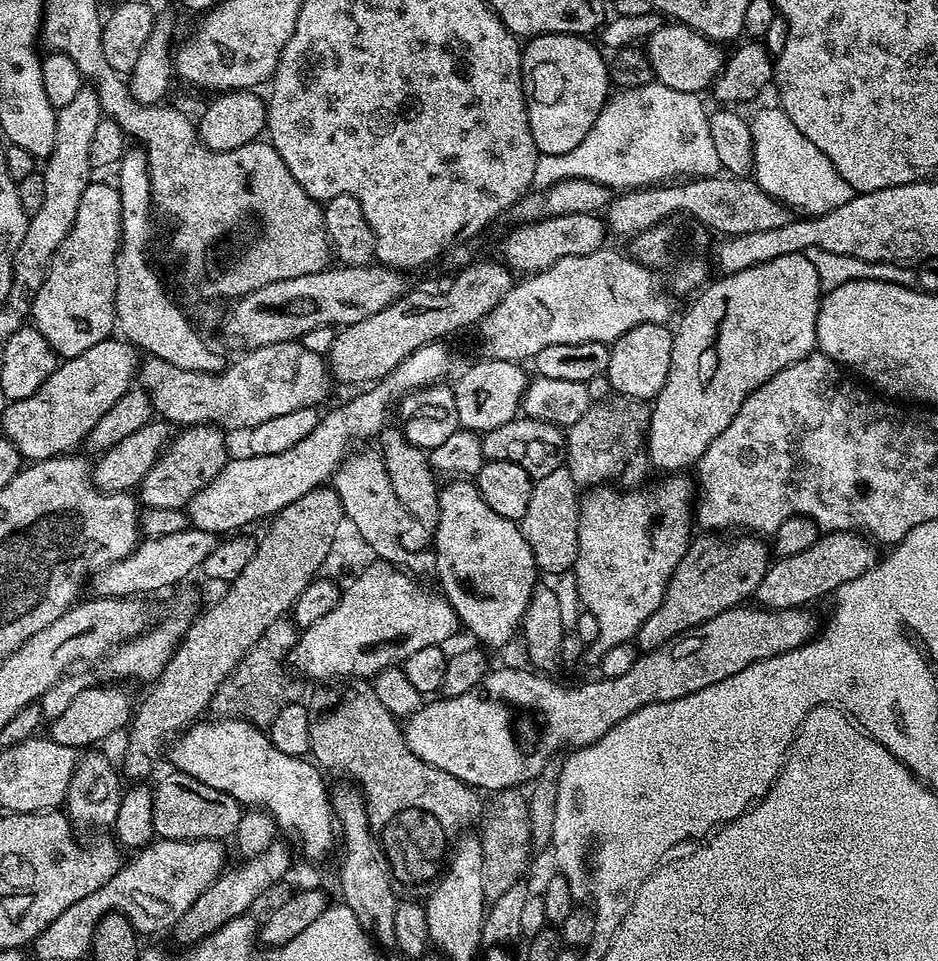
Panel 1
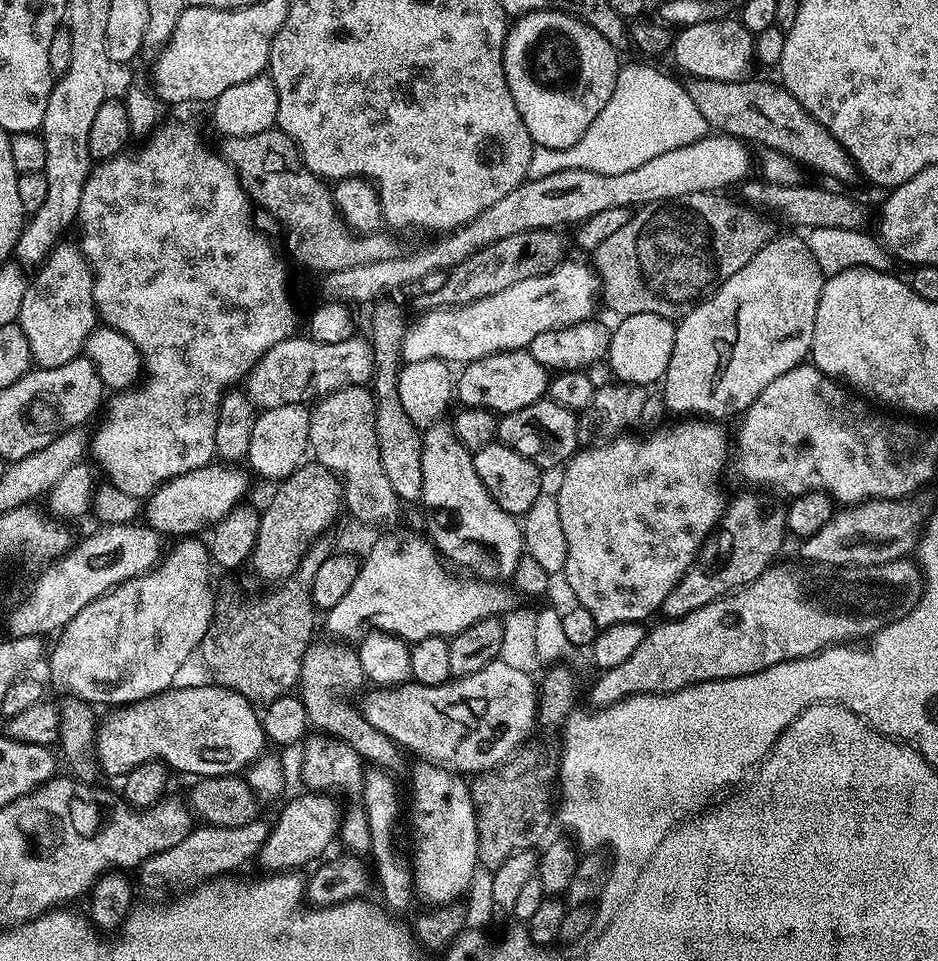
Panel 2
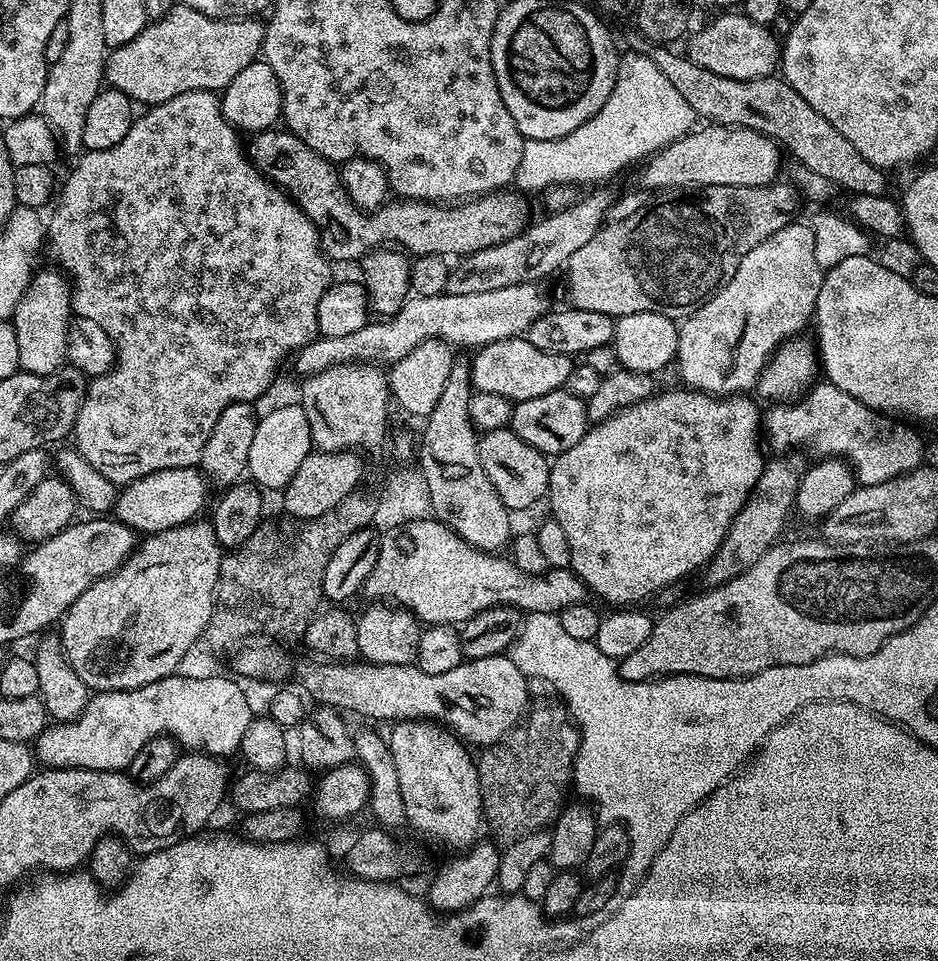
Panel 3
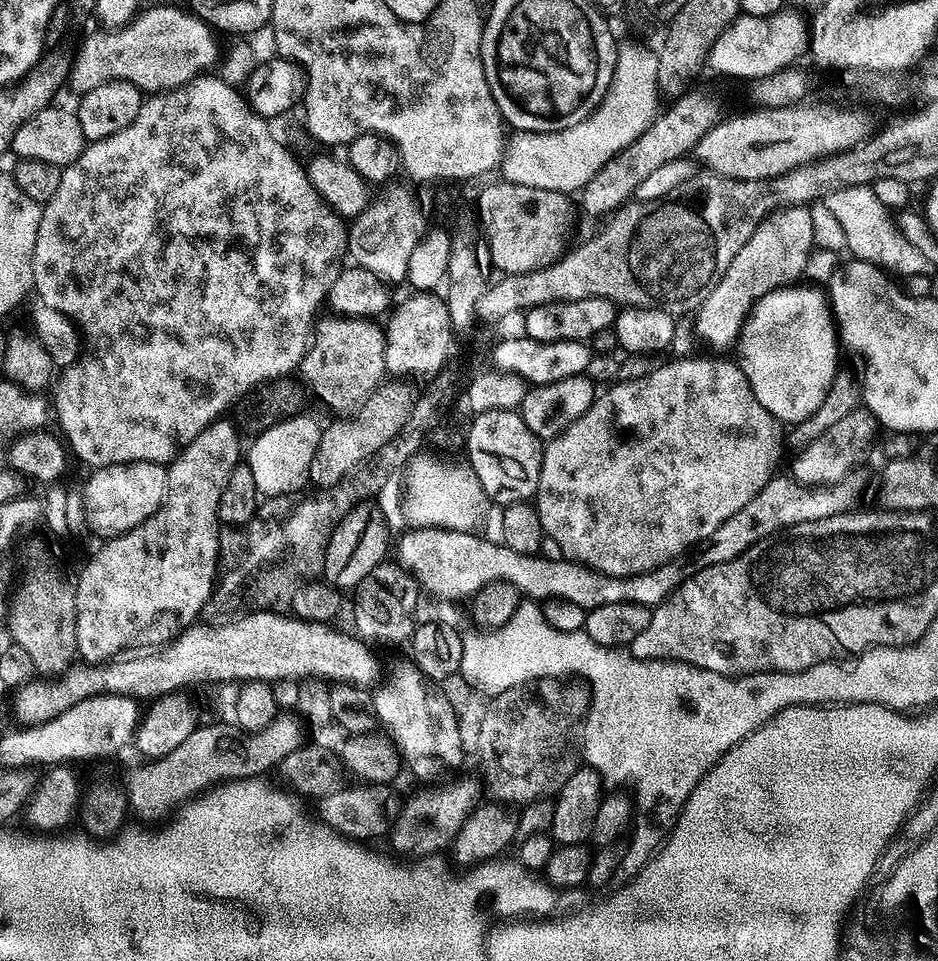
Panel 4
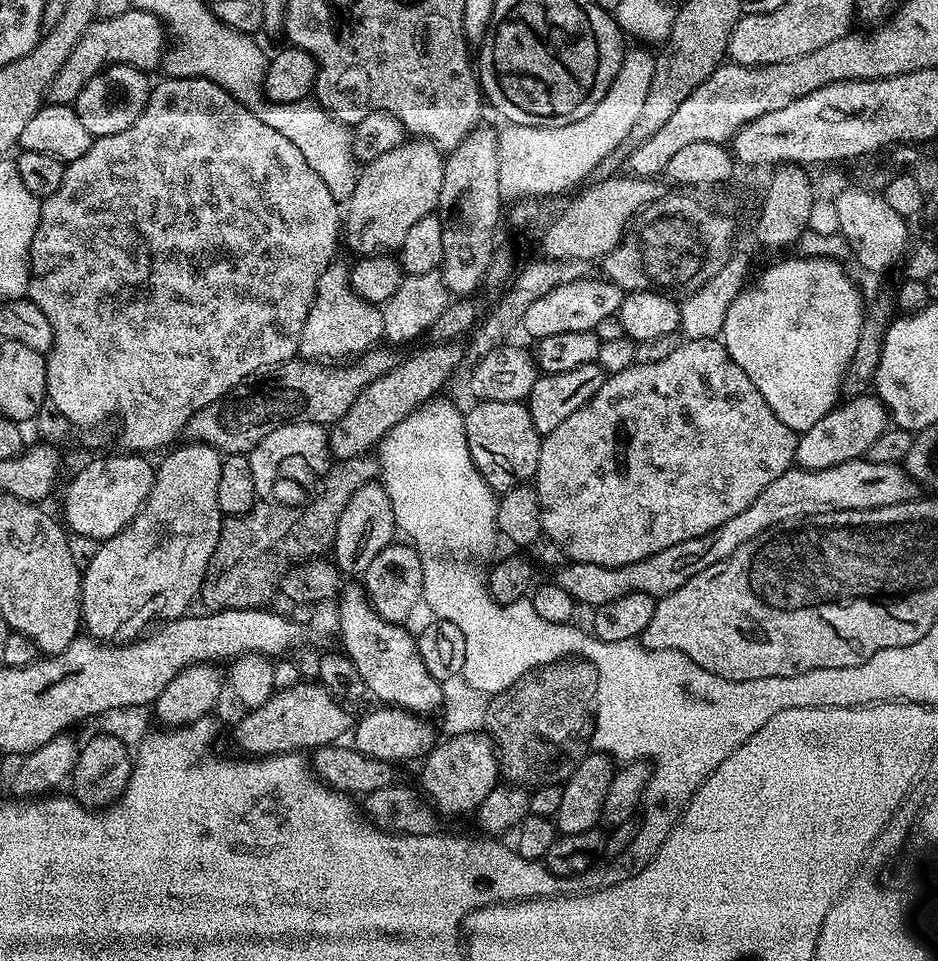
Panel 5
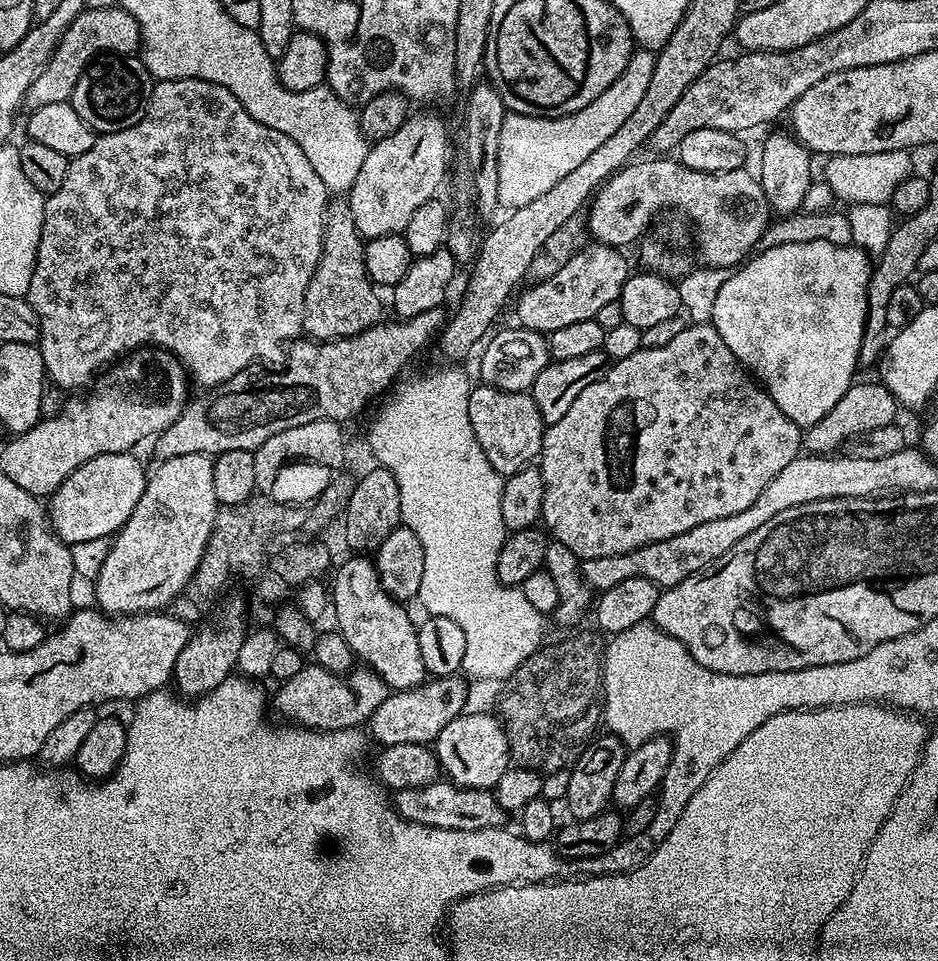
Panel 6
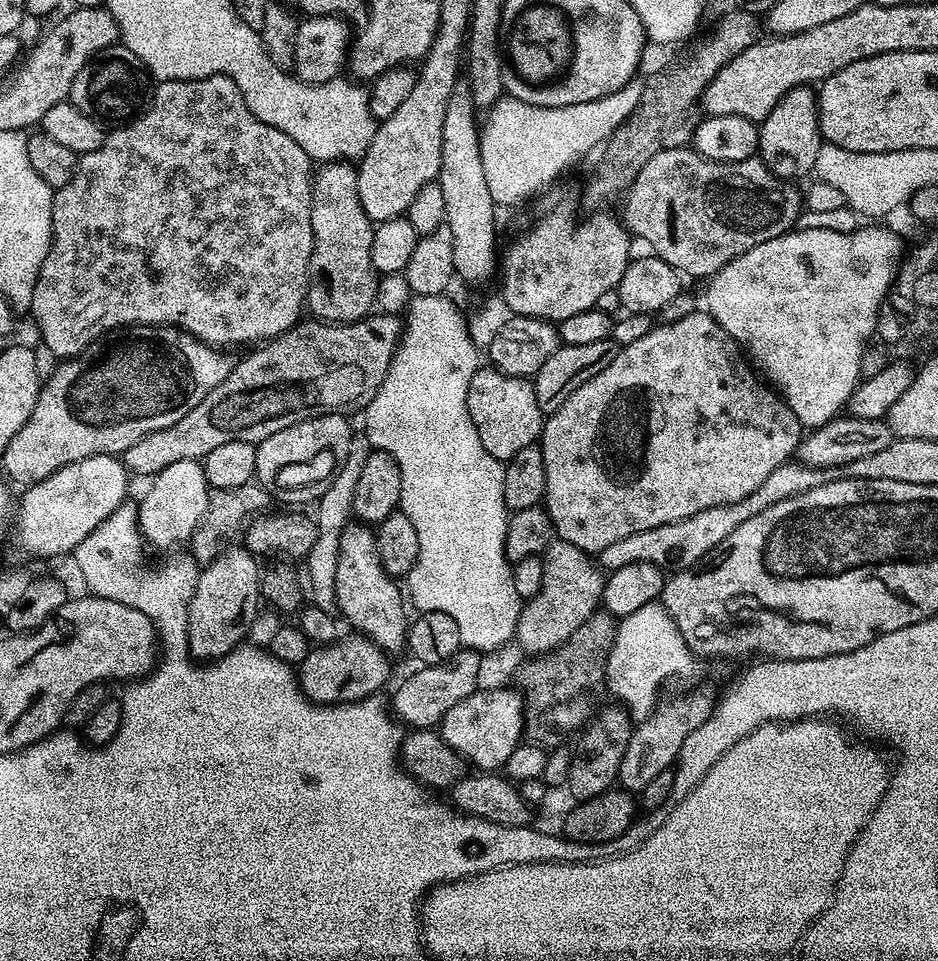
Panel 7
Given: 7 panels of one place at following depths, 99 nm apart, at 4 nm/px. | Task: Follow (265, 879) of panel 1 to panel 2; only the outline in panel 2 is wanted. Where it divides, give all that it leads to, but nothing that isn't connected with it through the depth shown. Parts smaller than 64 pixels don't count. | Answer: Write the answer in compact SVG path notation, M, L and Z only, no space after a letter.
M305 791L304 796L296 796L284 809L280 812L280 817L277 818L276 824L274 823L269 827L268 837L266 842L262 842L260 847L260 854L258 863L265 869L263 870L268 874L288 874L293 870L300 870L303 864L311 865L313 862L319 861L325 855L324 851L331 846L332 840L337 839L340 831L340 822L342 819L342 811L335 804L331 795L322 792L309 792Z

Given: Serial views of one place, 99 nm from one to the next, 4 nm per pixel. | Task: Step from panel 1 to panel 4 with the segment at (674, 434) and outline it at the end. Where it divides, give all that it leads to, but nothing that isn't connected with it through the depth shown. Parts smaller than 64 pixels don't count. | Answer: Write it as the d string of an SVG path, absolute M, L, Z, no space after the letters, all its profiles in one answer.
M807 207L803 208L781 208L779 212L772 212L767 219L758 226L758 230L750 236L750 242L734 254L734 262L726 270L722 282L710 290L706 302L698 309L694 316L694 332L701 340L712 348L728 348L737 343L741 332L744 331L745 321L748 319L756 302L771 292L777 292L781 288L787 288L797 283L796 279L804 276L806 266L814 251L812 239L814 238L814 227L811 222L811 214Z

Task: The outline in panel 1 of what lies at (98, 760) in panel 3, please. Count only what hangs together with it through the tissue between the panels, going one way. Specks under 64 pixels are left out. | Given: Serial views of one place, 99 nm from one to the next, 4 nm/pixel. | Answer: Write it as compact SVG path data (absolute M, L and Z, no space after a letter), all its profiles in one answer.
M239 718L201 719L187 727L171 741L166 752L166 760L178 772L185 772L190 778L198 778L198 782L206 782L206 786L214 786L214 790L222 790L230 794L242 806L251 806L256 810L268 812L276 819L276 827L281 833L289 832L300 843L300 848L312 860L320 860L332 847L338 844L338 825L332 812L329 787L325 784L321 769L311 759L303 756L282 754L278 746L268 737L267 731L257 728L249 720Z

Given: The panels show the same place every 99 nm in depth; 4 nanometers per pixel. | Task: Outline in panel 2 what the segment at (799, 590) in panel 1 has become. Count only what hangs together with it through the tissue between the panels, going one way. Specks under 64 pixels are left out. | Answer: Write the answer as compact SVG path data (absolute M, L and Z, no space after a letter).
M905 498L902 500L866 500L862 504L841 507L833 511L830 522L818 530L818 534L803 537L800 548L800 556L809 560L812 564L829 564L827 567L832 570L842 568L874 566L885 564L891 560L905 559L917 547L917 541L922 531L922 516L916 508L912 508L913 501Z

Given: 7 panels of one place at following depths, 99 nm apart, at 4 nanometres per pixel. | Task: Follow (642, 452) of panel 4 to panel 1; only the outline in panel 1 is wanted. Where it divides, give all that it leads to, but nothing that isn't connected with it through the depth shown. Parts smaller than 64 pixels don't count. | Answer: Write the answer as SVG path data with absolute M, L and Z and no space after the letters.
M668 474L660 478L660 481L653 488L640 488L637 492L619 492L618 489L612 487L616 486L593 486L579 497L579 516L577 518L578 552L574 575L576 577L578 594L580 595L580 607L583 611L594 614L595 620L597 620L599 625L598 638L595 638L594 642L587 645L586 648L587 659L592 659L592 662L599 661L600 656L606 654L606 650L614 650L614 646L635 641L642 622L646 622L646 618L650 618L650 614L654 614L654 610L658 610L658 606L662 602L662 594L666 594L666 586L670 582L678 562L682 562L688 545L694 539L694 531L692 532L692 524L694 528L693 477L691 480L688 474Z

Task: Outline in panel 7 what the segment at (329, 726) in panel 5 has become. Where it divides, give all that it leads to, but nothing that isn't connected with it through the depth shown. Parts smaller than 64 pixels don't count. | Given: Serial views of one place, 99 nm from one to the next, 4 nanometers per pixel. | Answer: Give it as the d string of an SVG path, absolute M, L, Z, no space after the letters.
M359 634L341 635L340 639L332 644L321 644L313 647L300 665L298 665L298 679L300 686L309 700L315 700L318 704L351 704L354 700L364 700L368 696L375 696L388 684L392 676L393 657L379 648L368 636Z

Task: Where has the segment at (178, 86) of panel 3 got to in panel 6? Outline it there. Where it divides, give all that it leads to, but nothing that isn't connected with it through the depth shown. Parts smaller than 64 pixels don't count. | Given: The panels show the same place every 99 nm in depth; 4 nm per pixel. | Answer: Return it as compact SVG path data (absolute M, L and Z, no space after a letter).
M85 7L84 12L66 30L62 42L58 42L50 62L38 74L38 78L34 78L34 86L30 86L28 91L27 107L41 108L54 102L71 101L78 78L82 78L84 71L97 57L101 54L132 54L141 44L138 22L125 8Z

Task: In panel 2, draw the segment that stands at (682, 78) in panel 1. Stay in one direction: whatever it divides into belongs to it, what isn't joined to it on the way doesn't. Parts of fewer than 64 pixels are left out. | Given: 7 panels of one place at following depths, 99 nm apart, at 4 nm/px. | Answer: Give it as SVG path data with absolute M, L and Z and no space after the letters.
M736 18L698 22L675 33L670 56L676 59L677 66L688 75L688 78L738 80L747 73L744 71L747 70L748 63L753 63L753 39L753 33L744 29Z

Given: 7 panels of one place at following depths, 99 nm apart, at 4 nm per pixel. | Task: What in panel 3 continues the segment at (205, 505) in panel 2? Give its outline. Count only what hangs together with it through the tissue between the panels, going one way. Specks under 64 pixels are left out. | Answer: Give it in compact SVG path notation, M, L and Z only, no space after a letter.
M199 467L171 468L146 474L133 484L125 484L119 489L114 509L115 519L130 526L137 534L151 534L170 530L179 524L188 524L203 513L200 511L208 496L204 482L206 483L206 476Z

